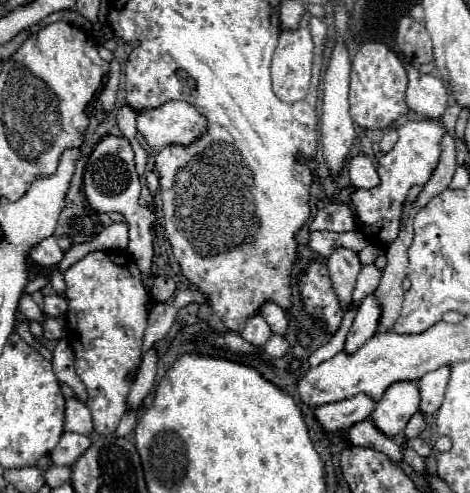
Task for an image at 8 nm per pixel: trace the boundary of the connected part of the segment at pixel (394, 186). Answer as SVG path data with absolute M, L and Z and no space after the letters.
M423 119L423 121L407 121L399 129L399 141L389 153L379 157L377 173L381 183L373 189L351 189L351 205L355 209L355 223L357 229L365 235L365 239L373 245L389 247L399 233L401 227L401 213L405 207L407 193L413 185L425 185L439 161L439 141L445 133L445 127L437 121Z

